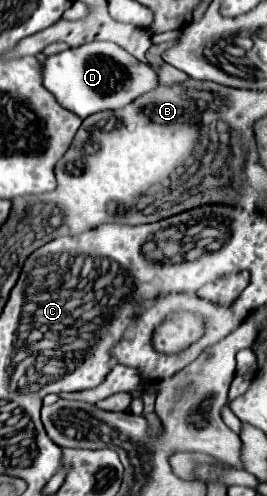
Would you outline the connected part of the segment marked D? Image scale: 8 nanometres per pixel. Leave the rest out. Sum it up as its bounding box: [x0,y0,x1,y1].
[42,41,158,119]

